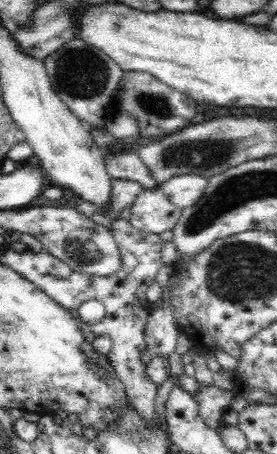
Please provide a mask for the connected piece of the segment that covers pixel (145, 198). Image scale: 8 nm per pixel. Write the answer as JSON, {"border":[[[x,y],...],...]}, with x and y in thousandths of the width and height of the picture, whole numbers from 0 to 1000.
{"border":[[[574,414],[516,416],[473,449],[469,496],[509,511],[578,515],[628,504],[650,482],[653,460],[614,447]]]}

